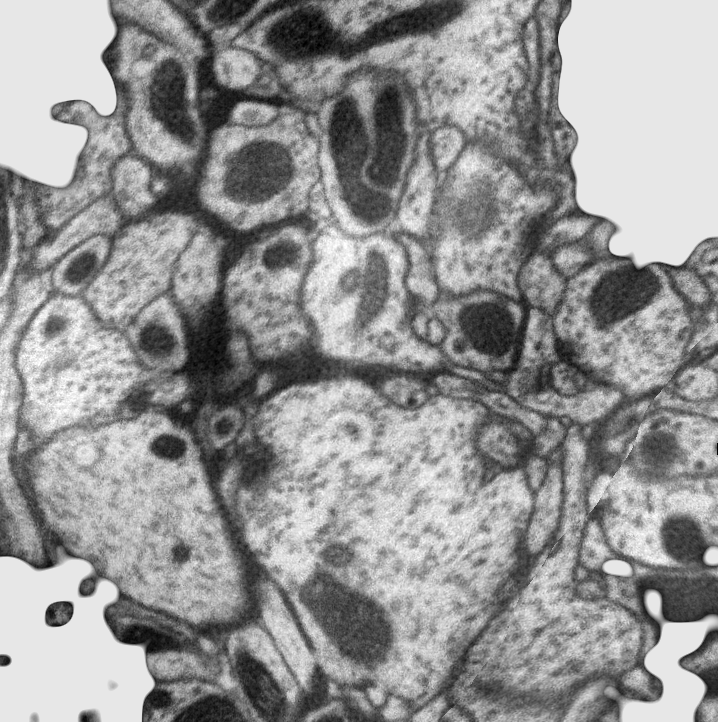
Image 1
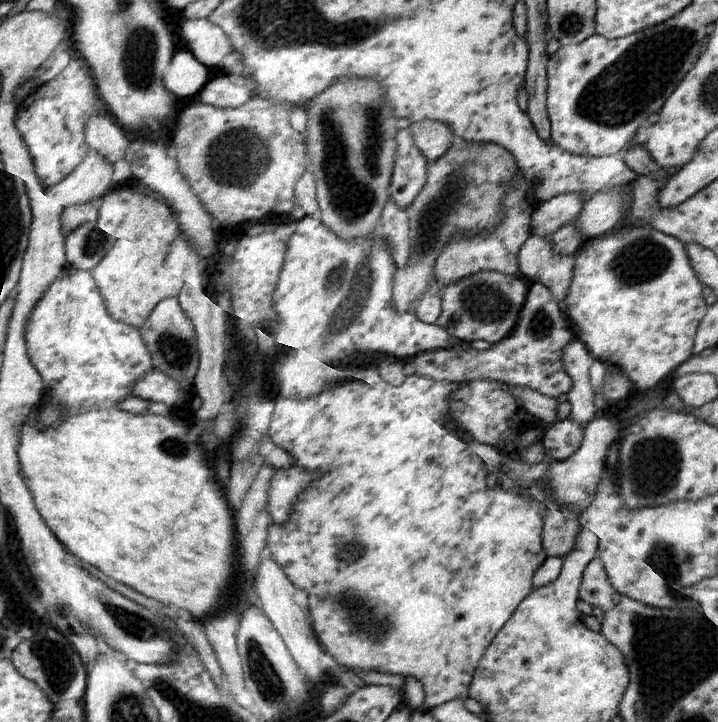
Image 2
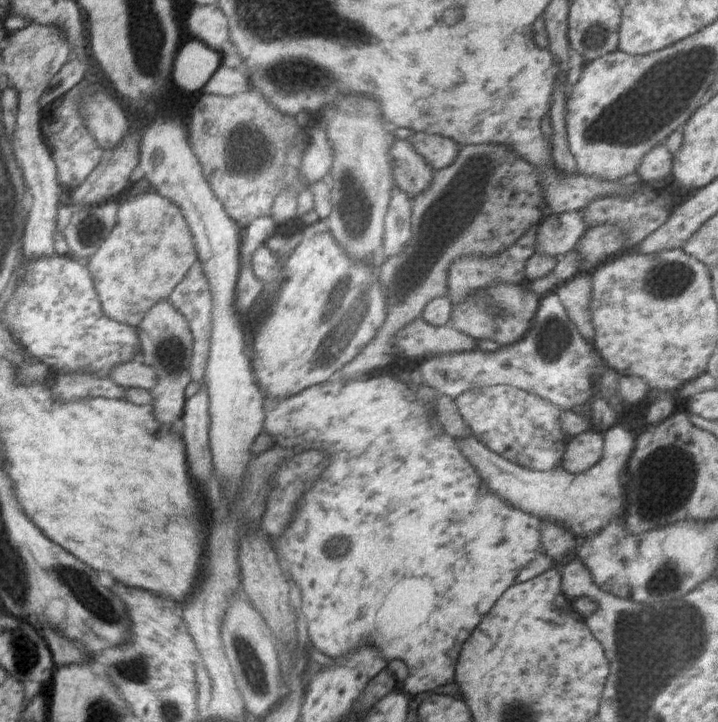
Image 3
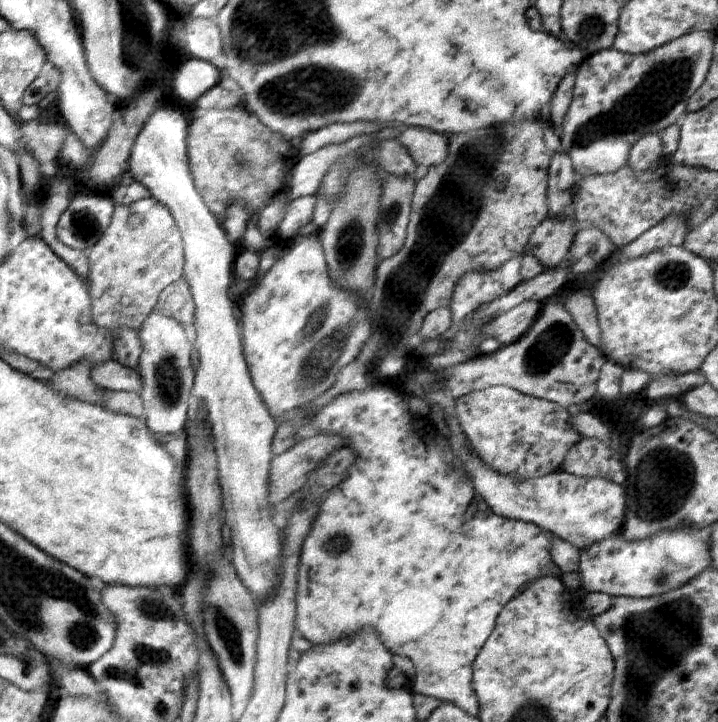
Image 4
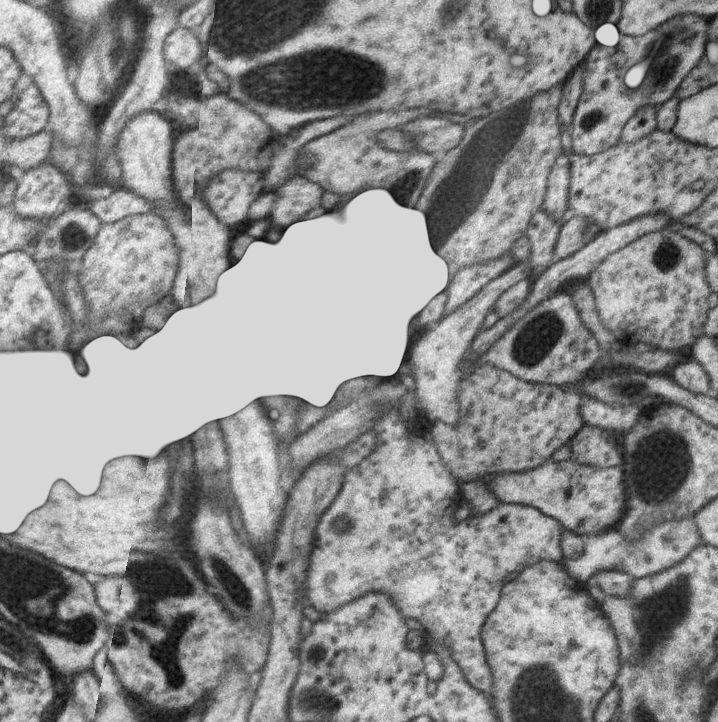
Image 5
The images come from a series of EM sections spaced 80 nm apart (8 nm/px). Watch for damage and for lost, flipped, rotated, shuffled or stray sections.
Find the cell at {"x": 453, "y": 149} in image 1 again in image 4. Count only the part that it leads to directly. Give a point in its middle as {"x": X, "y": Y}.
{"x": 431, "y": 148}

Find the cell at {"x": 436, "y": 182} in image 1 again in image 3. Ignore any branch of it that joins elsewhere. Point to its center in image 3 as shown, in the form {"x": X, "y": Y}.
{"x": 413, "y": 173}

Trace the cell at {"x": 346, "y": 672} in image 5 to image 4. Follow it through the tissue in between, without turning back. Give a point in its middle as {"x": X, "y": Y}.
{"x": 338, "y": 692}

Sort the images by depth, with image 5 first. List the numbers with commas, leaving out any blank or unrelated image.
5, 4, 3, 2, 1

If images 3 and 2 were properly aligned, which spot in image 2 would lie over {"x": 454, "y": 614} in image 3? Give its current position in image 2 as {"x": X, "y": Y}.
{"x": 469, "y": 629}

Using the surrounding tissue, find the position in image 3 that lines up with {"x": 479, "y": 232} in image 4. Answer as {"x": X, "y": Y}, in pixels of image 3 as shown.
{"x": 478, "y": 232}

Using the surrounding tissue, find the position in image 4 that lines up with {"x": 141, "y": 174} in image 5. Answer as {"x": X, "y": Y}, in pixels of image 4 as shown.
{"x": 152, "y": 162}

